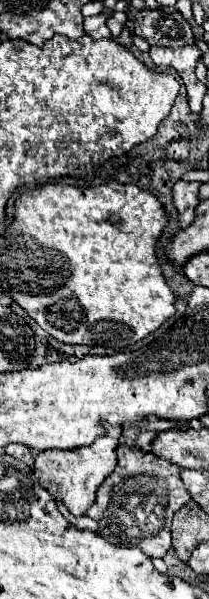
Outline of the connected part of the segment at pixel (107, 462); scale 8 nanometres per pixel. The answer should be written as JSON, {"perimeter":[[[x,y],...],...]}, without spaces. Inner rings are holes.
{"perimeter":[[[100,421],[100,427],[106,431],[98,441],[90,445],[90,449],[72,449],[72,451],[42,451],[34,461],[34,473],[38,481],[48,489],[50,495],[64,501],[72,515],[84,515],[86,509],[94,503],[98,487],[104,479],[114,471],[116,463],[116,447],[120,439],[120,425],[110,425]]]}

